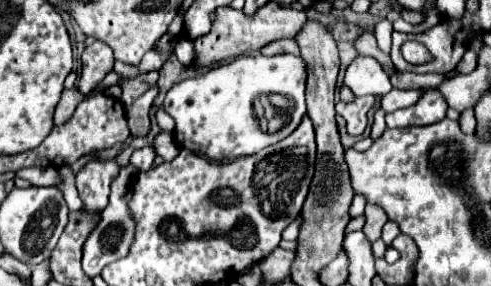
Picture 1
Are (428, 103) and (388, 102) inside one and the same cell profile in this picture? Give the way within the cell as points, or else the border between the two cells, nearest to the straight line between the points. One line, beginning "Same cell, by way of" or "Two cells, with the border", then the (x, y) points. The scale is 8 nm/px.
Two cells, with the border (386, 113), (408, 108), (410, 105), (415, 104), (418, 97), (422, 94), (421, 90)

